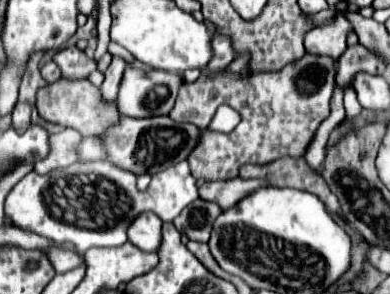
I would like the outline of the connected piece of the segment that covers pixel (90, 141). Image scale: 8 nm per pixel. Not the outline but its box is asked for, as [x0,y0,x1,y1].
[78,137,106,161]

